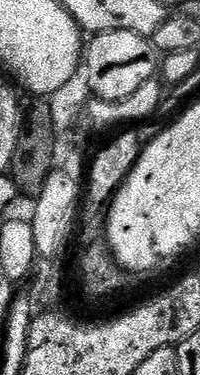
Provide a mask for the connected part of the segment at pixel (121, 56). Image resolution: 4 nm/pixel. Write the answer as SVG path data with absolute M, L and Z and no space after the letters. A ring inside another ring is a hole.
M105 32L94 35L86 43L85 53L81 58L81 78L87 81L87 86L92 90L95 98L106 102L125 100L125 96L133 96L141 84L156 77L161 66L161 58L150 38L137 36L137 32Z

